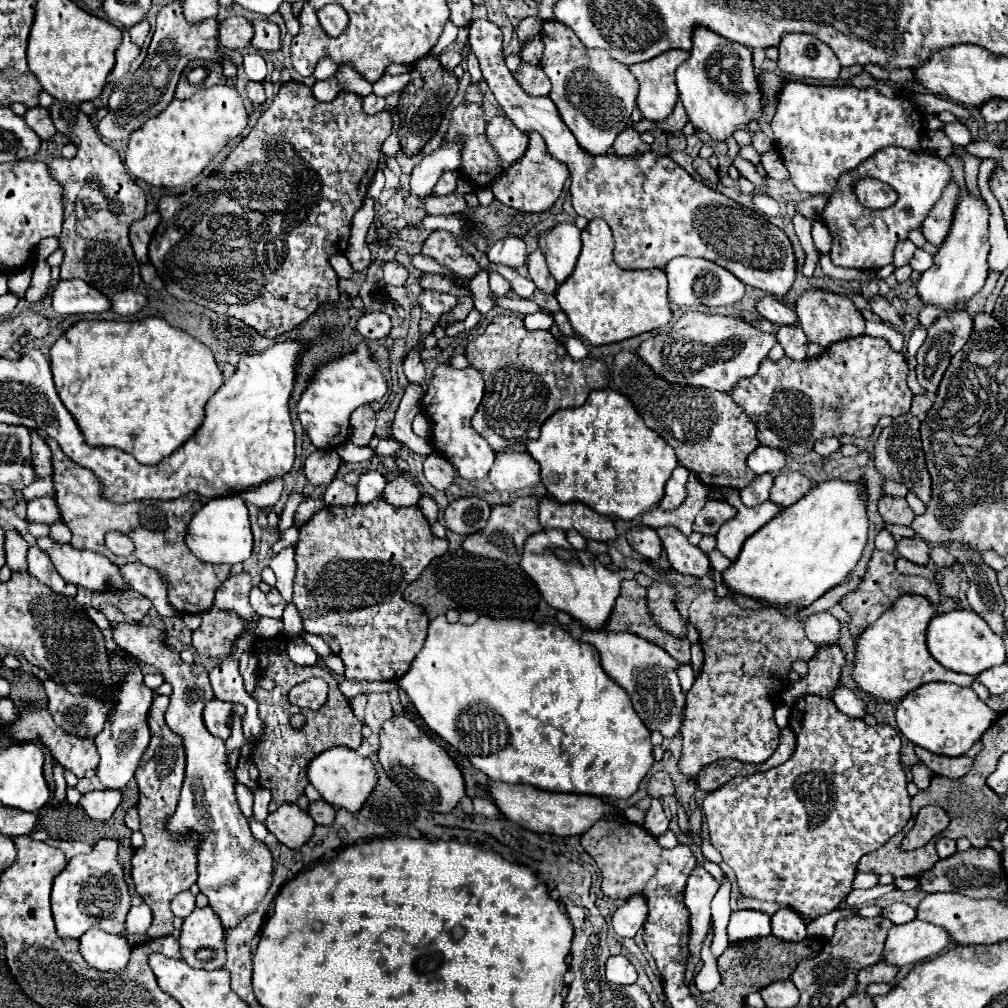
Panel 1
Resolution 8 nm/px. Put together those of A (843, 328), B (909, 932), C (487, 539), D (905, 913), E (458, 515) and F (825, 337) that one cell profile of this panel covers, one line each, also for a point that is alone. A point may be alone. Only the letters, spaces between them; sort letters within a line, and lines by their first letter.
A F
B
C
D
E

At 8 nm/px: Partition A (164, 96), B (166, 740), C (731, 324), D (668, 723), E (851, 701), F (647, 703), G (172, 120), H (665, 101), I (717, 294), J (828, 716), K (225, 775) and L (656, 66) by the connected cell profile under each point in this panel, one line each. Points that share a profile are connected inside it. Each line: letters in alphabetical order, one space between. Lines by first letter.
A
B
C
D F
E
G
H L
I
J
K

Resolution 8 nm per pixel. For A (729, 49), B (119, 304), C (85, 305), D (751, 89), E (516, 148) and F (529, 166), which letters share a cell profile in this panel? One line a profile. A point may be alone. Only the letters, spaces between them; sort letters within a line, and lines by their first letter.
A D
B
C
E
F

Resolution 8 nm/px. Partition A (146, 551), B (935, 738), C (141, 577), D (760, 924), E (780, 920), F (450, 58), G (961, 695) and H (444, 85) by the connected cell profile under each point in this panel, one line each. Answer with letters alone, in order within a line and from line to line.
A
B G
C
D
E
F
H

